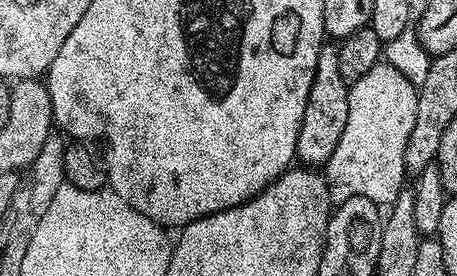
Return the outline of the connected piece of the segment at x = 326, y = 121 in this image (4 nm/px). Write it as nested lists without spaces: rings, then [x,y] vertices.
[[[326,42],[318,54],[318,66],[314,70],[314,82],[310,86],[310,98],[306,98],[306,114],[298,130],[296,160],[304,166],[324,166],[341,141],[346,127],[346,118],[350,111],[346,78],[342,78],[342,69],[338,64],[340,49],[335,43]]]

